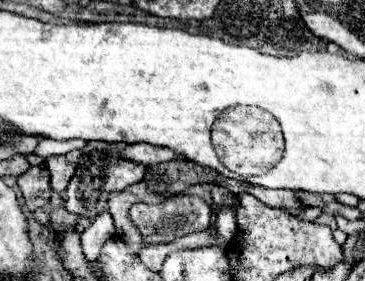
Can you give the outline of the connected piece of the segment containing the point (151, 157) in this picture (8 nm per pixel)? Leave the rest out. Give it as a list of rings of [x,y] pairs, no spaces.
[[[129,144],[123,152],[111,152],[115,156],[127,158],[127,160],[135,160],[147,166],[153,164],[161,164],[161,162],[169,162],[169,160],[183,160],[185,156],[173,152],[171,148],[163,148],[163,146],[151,146],[151,144]]]

